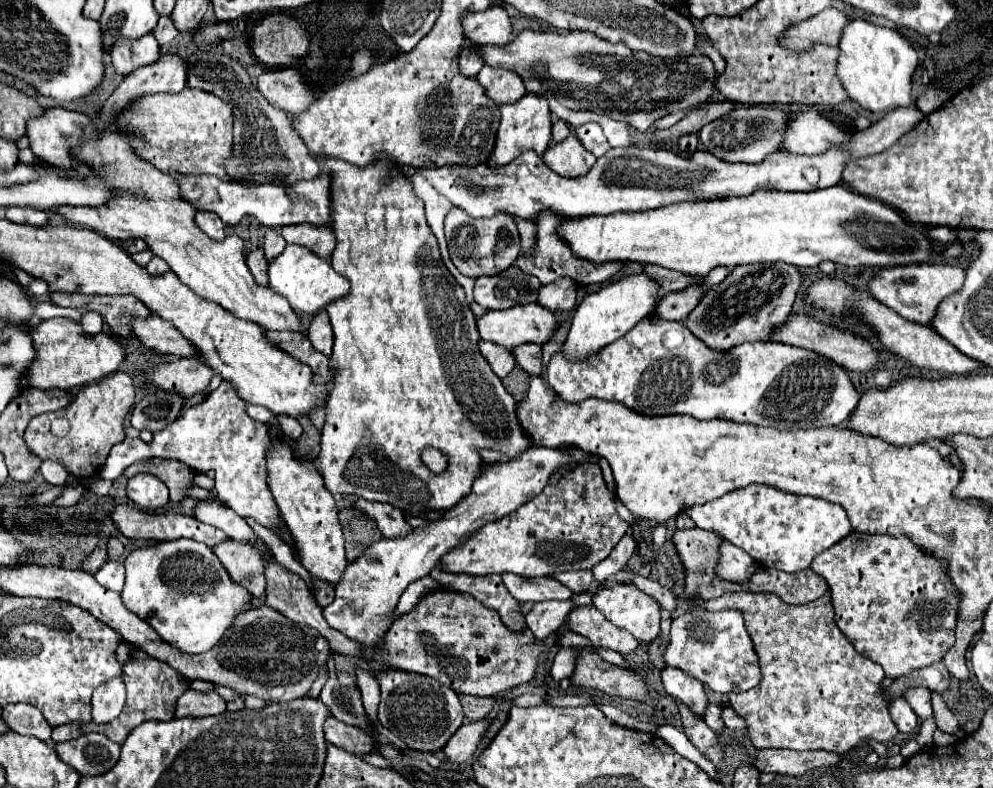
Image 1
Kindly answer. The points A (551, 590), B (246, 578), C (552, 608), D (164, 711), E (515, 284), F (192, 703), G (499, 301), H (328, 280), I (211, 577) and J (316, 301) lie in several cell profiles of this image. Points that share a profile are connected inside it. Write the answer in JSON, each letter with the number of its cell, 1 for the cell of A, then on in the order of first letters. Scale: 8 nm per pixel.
{"A":1,"B":2,"C":3,"D":4,"E":5,"F":6,"G":5,"H":7,"I":8,"J":7}

